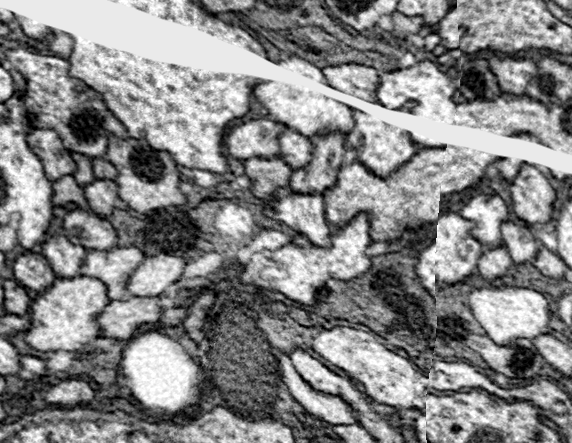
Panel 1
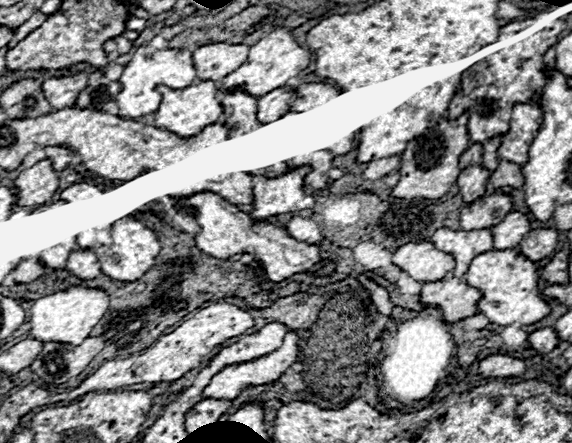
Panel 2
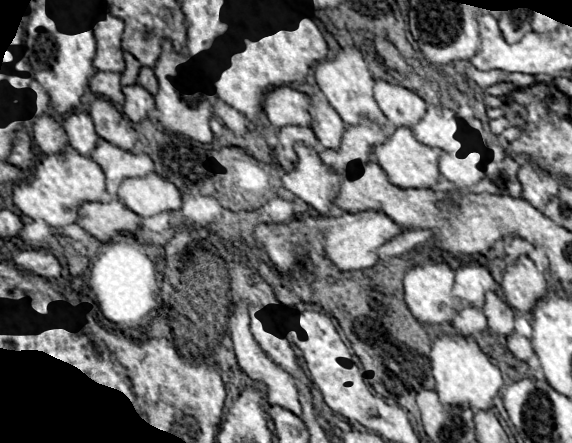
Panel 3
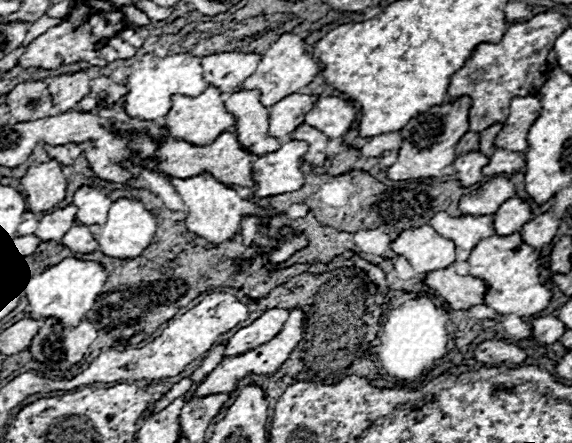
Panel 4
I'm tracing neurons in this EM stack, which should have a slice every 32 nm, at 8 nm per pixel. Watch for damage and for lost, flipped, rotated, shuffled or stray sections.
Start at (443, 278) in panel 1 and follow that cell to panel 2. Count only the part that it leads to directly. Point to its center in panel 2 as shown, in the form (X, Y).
(133, 249)

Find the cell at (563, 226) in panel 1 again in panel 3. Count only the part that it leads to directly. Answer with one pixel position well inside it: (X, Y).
(565, 337)

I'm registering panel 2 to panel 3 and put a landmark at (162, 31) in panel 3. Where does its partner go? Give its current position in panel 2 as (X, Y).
(475, 99)

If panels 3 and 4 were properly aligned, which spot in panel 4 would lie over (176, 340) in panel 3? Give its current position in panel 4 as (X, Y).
(341, 373)

